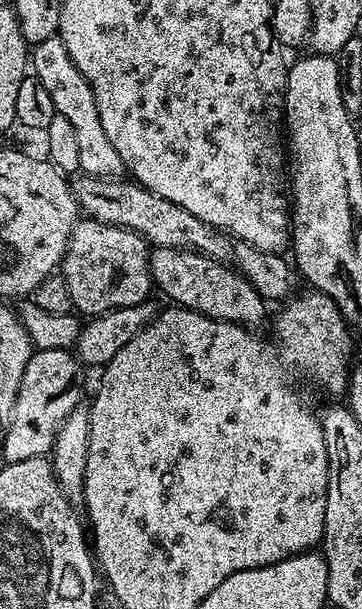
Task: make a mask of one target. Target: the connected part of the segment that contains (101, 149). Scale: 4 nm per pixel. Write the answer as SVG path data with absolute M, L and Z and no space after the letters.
M53 37L35 44L30 51L30 71L42 86L46 93L50 93L50 101L54 101L54 109L57 115L66 117L74 133L78 137L78 161L80 171L86 175L96 175L100 179L116 177L124 171L122 157L114 150L114 145L106 141L106 133L102 129L102 121L98 121L98 105L94 101L94 93L78 73L78 65L70 61L70 53L66 53L66 45L58 37Z

